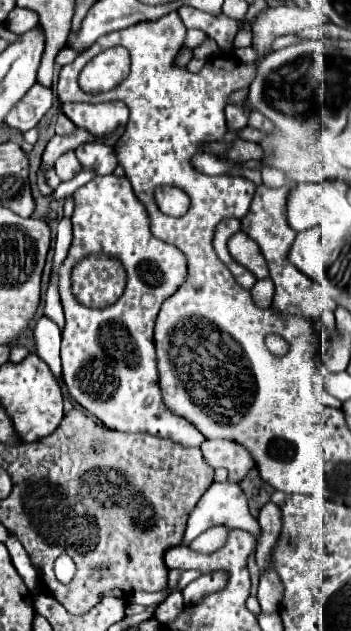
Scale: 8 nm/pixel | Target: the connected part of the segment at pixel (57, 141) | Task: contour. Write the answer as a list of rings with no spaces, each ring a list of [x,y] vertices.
[[[76,128],[72,134],[68,136],[54,136],[42,156],[42,166],[50,166],[56,162],[58,156],[62,156],[68,150],[76,150],[76,146],[82,146],[82,142],[94,142],[96,136],[92,136],[88,130]]]

